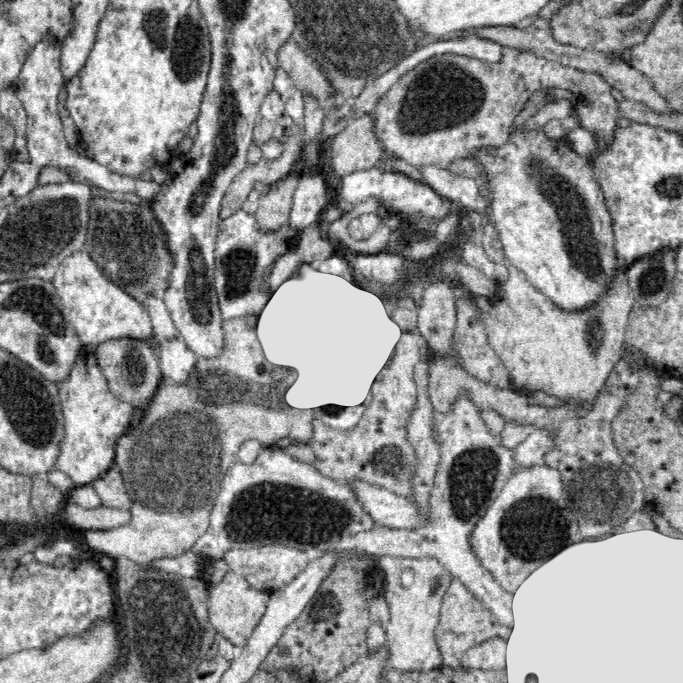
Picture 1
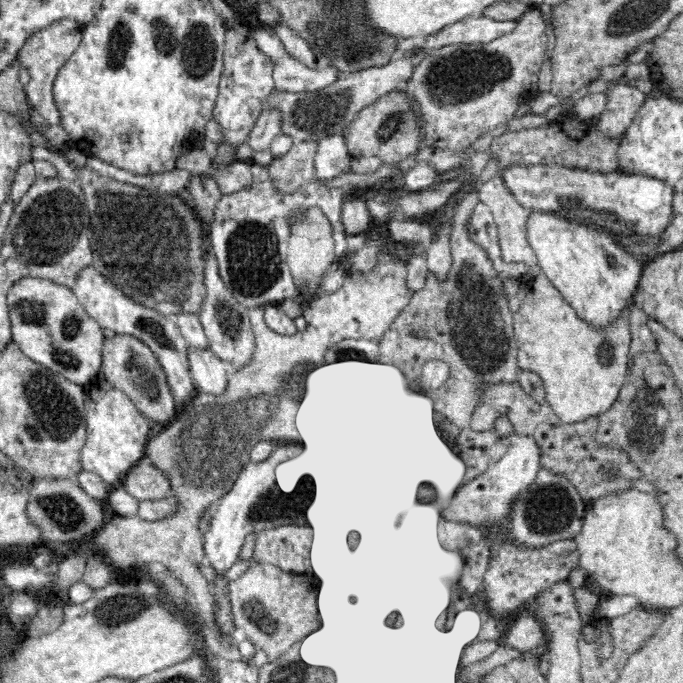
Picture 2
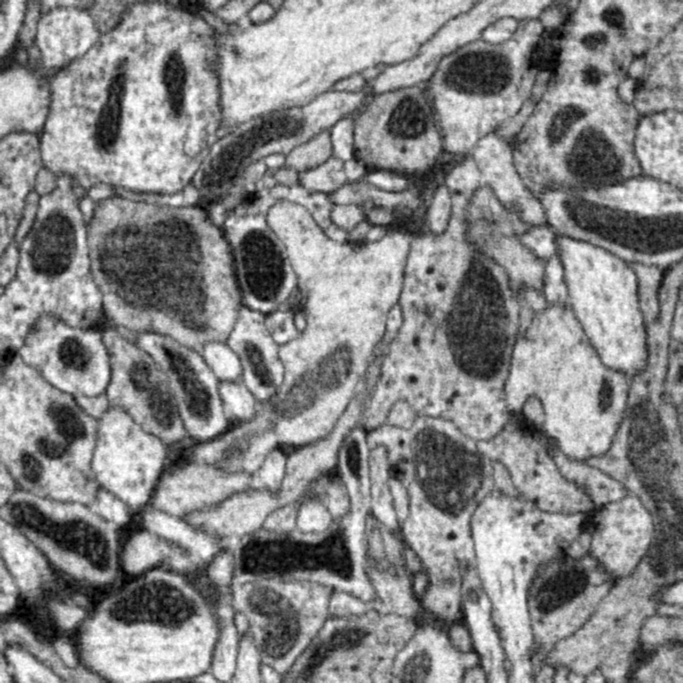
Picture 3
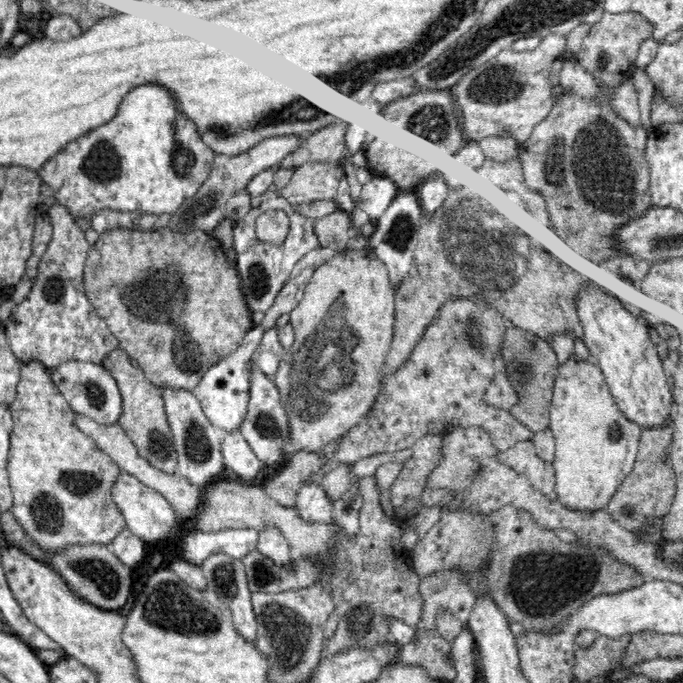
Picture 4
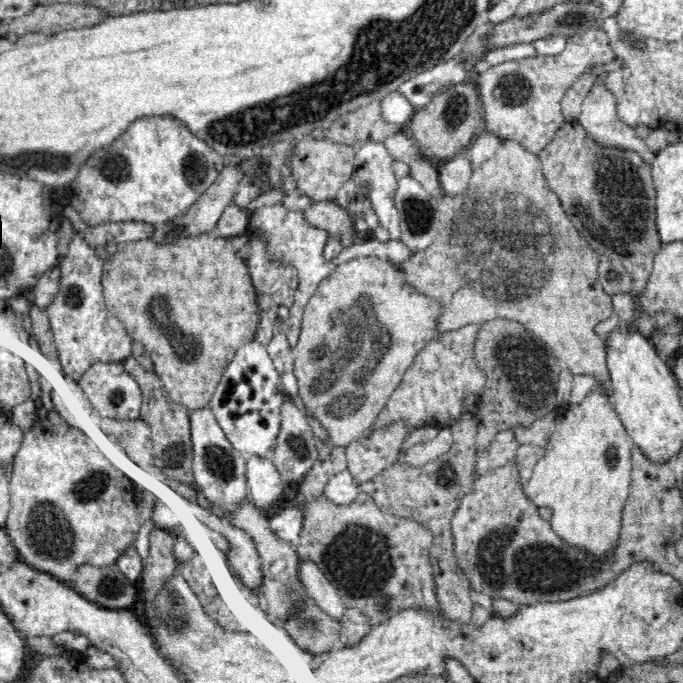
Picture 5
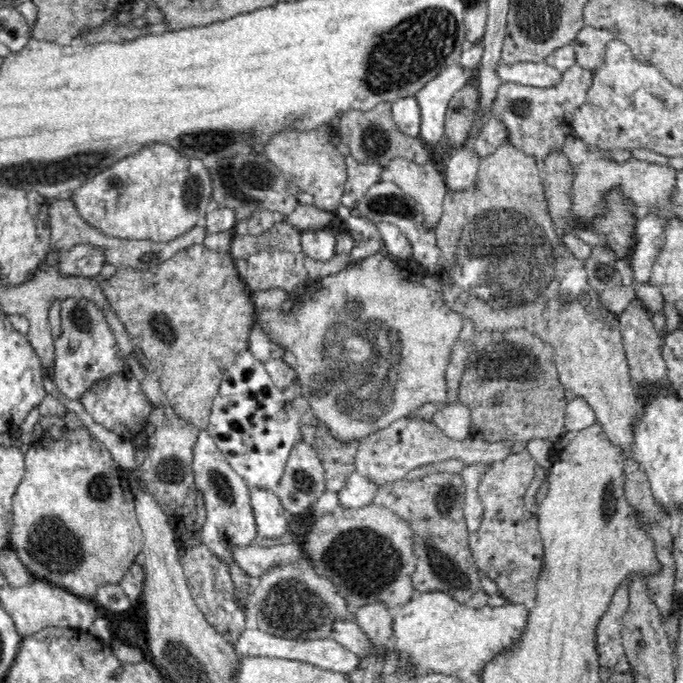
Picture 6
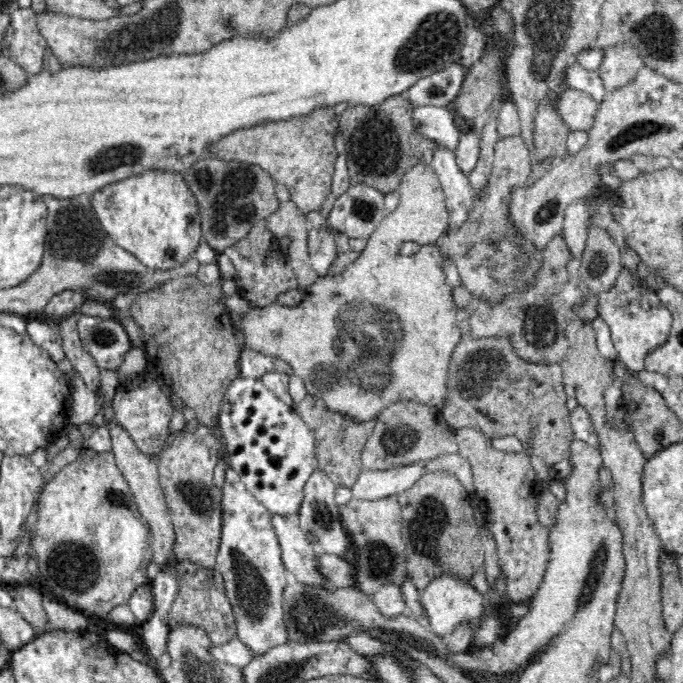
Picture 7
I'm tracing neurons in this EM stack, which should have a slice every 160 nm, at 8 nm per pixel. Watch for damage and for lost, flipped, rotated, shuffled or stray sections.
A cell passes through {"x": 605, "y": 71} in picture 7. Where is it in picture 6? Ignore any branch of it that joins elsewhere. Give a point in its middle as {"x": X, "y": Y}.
{"x": 590, "y": 45}

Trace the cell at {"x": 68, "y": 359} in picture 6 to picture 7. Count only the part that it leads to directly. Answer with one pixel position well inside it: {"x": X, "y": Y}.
{"x": 107, "y": 340}

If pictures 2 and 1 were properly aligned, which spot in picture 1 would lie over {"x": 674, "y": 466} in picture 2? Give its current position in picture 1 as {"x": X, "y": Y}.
{"x": 664, "y": 492}

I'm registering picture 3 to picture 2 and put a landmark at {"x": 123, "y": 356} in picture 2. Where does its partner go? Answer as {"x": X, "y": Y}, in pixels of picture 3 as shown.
{"x": 124, "y": 355}

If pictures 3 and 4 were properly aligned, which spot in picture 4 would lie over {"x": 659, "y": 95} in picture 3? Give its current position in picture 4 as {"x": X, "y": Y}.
{"x": 667, "y": 91}

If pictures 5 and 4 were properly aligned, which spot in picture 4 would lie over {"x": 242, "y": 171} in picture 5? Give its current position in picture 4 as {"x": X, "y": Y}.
{"x": 234, "y": 185}

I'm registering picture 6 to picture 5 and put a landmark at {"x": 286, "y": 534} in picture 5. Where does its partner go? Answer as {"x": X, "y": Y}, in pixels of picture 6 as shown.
{"x": 276, "y": 540}

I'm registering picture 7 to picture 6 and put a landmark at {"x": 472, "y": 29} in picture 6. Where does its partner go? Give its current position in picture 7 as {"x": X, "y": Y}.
{"x": 477, "y": 23}

